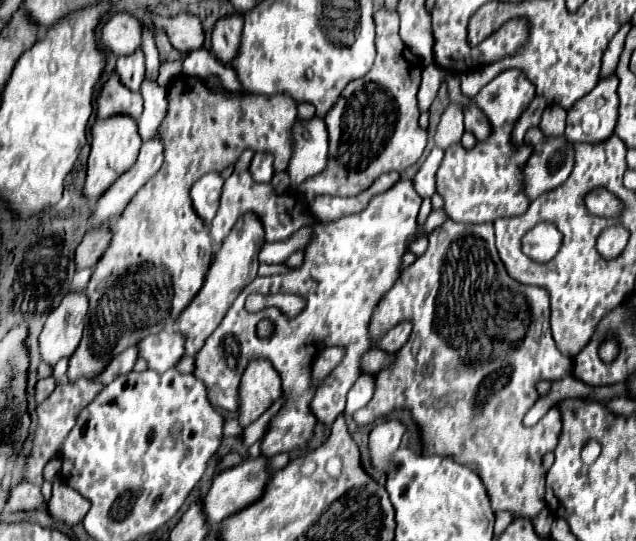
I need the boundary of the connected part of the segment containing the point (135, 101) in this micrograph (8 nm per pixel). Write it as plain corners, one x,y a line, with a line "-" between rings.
113,72
99,90
97,116
111,116
117,112
127,112
129,116
135,116
135,120
137,120
141,110
143,110
141,94
125,88
125,84
121,84
121,78
117,76
117,72

